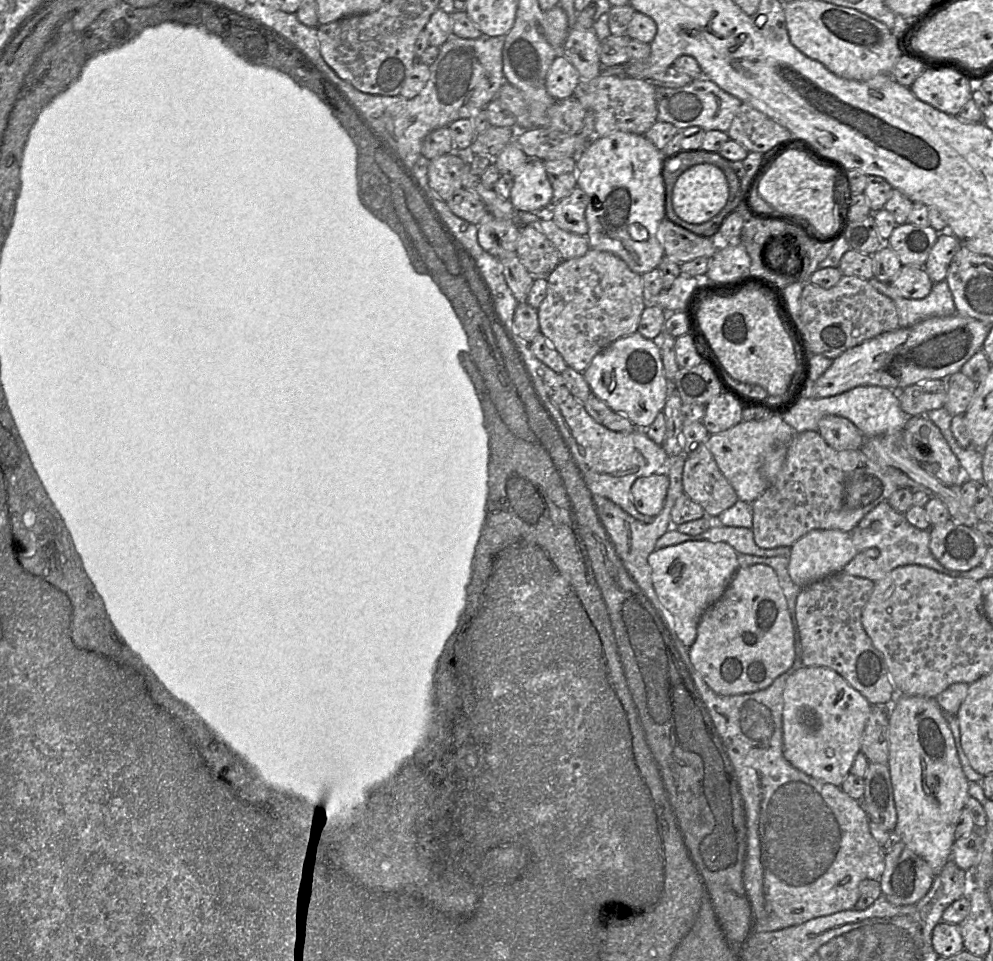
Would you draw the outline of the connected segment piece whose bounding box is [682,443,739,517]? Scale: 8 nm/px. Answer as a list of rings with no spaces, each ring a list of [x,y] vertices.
[[[707,443],[701,444],[696,450],[686,454],[682,483],[684,493],[698,503],[707,516],[717,517],[739,500],[734,488],[723,475],[707,448]]]

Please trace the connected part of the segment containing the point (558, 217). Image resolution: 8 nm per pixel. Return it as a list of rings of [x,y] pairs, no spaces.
[[[579,187],[559,201],[552,209],[551,218],[565,231],[586,236],[588,224],[586,221],[586,207],[588,196]]]

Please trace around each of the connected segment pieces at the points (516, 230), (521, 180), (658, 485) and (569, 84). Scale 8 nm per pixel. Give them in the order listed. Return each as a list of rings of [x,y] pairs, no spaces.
[[[487,214],[478,227],[478,242],[484,251],[498,259],[515,255],[521,227],[516,220]]]
[[[529,158],[513,181],[509,201],[517,211],[540,212],[550,204],[553,189],[540,159]]]
[[[653,474],[638,478],[631,487],[635,508],[644,515],[656,517],[663,509],[669,488],[666,474]]]
[[[559,54],[546,76],[548,94],[556,101],[564,100],[574,95],[579,84],[579,72],[564,55]]]

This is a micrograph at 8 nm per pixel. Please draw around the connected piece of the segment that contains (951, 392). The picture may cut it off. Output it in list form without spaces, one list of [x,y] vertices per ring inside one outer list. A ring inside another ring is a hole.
[[[961,371],[946,380],[948,394],[944,407],[951,416],[964,415],[972,403],[977,384]]]

